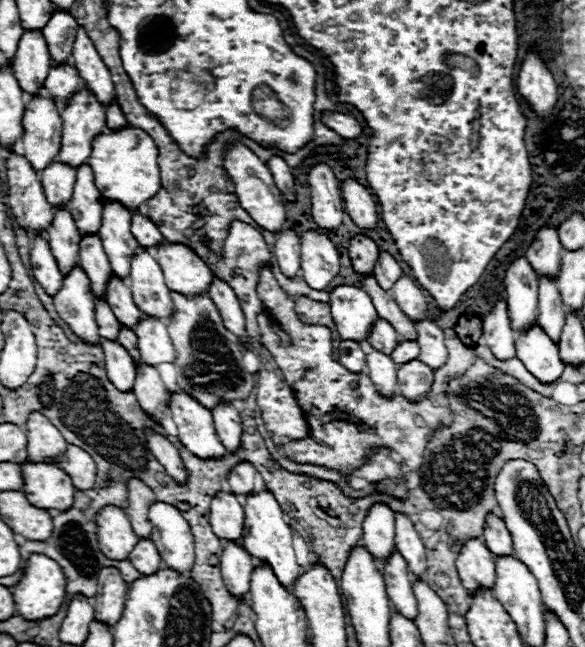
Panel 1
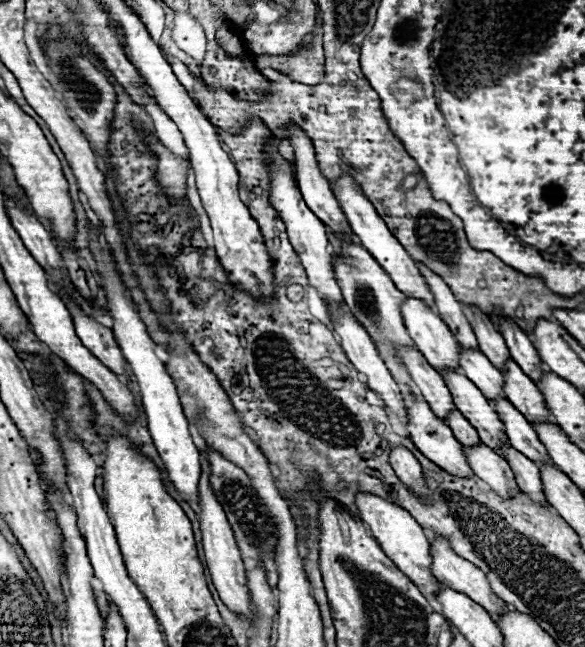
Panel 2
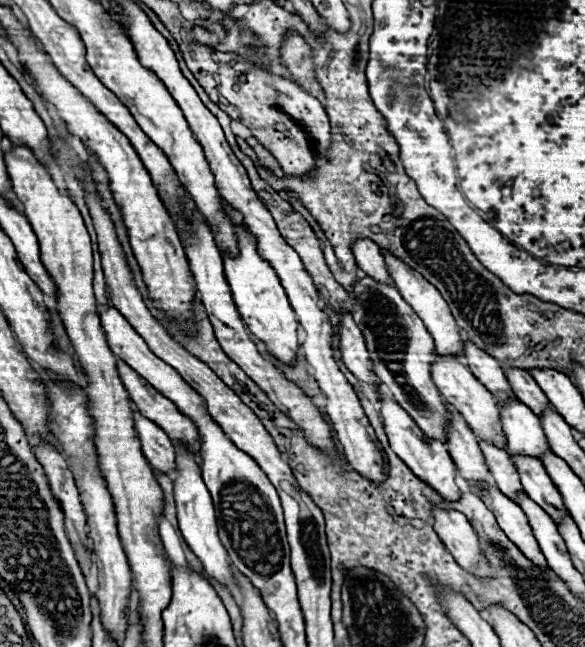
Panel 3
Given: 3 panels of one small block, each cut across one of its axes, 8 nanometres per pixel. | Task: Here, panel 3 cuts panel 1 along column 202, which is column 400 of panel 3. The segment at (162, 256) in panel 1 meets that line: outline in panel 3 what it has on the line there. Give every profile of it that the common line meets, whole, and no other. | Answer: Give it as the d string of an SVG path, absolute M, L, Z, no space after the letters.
M382 250L384 258L386 258L386 266L388 266L388 272L390 276L394 278L394 284L398 288L398 292L402 294L402 298L414 308L414 312L418 312L418 316L422 318L422 322L426 324L428 332L432 334L434 338L434 344L436 344L436 352L440 356L460 356L462 358L462 336L460 336L460 328L456 326L454 318L452 318L452 312L446 304L446 300L442 300L440 292L430 284L426 282L418 272L414 272L412 268L408 268L404 262L400 262L398 258L394 258L392 254L388 254L386 250Z

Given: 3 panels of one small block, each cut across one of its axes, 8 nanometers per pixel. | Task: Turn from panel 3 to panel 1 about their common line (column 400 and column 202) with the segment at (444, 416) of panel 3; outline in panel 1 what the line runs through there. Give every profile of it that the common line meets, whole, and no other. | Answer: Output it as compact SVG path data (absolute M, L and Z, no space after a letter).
M172 292L172 300L174 300L174 316L168 322L168 334L172 338L172 344L178 352L174 366L178 368L178 386L182 386L180 390L192 394L196 398L196 402L204 404L204 408L208 408L210 412L216 408L216 404L220 404L220 400L224 402L242 402L248 398L248 394L254 388L254 376L244 368L242 362L242 348L236 340L228 338L228 332L222 324L220 312L216 310L214 302L208 296L198 296L198 298L184 298L178 292Z

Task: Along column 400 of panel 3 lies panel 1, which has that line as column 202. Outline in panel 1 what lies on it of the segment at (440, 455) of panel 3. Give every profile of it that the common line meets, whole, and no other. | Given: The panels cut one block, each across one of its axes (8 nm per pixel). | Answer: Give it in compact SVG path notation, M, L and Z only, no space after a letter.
M186 392L172 394L170 408L178 426L180 442L200 458L222 458L226 448L220 444L212 414Z

